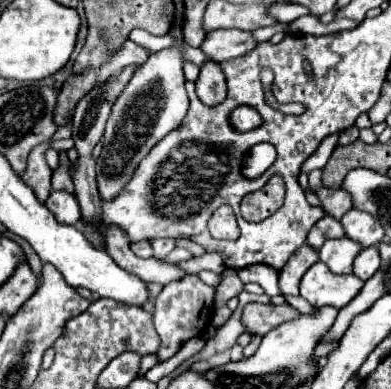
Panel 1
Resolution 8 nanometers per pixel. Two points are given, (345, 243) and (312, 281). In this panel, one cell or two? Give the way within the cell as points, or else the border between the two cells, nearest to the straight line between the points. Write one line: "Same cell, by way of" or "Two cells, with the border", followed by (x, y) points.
Two cells, with the border (319, 261), (323, 262), (323, 264), (326, 264), (329, 267), (329, 270), (331, 270), (331, 272), (334, 272), (335, 274), (352, 273)

